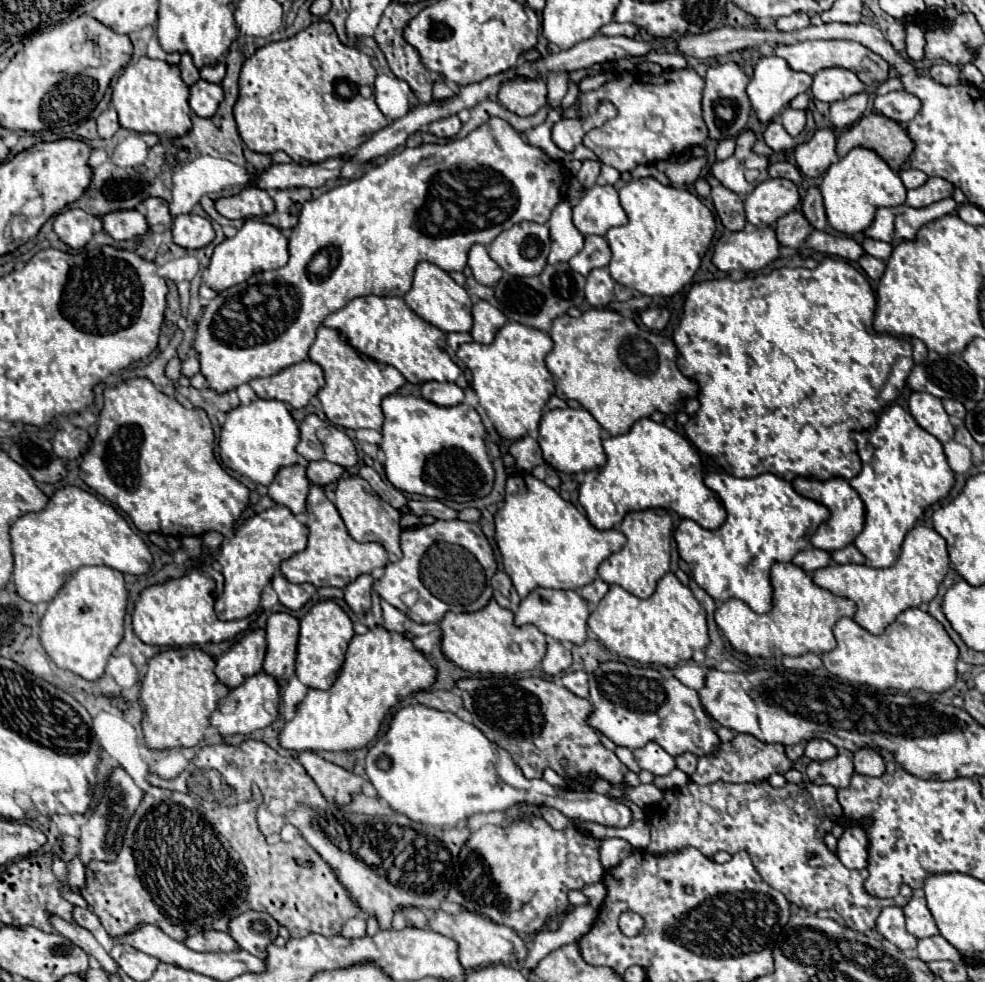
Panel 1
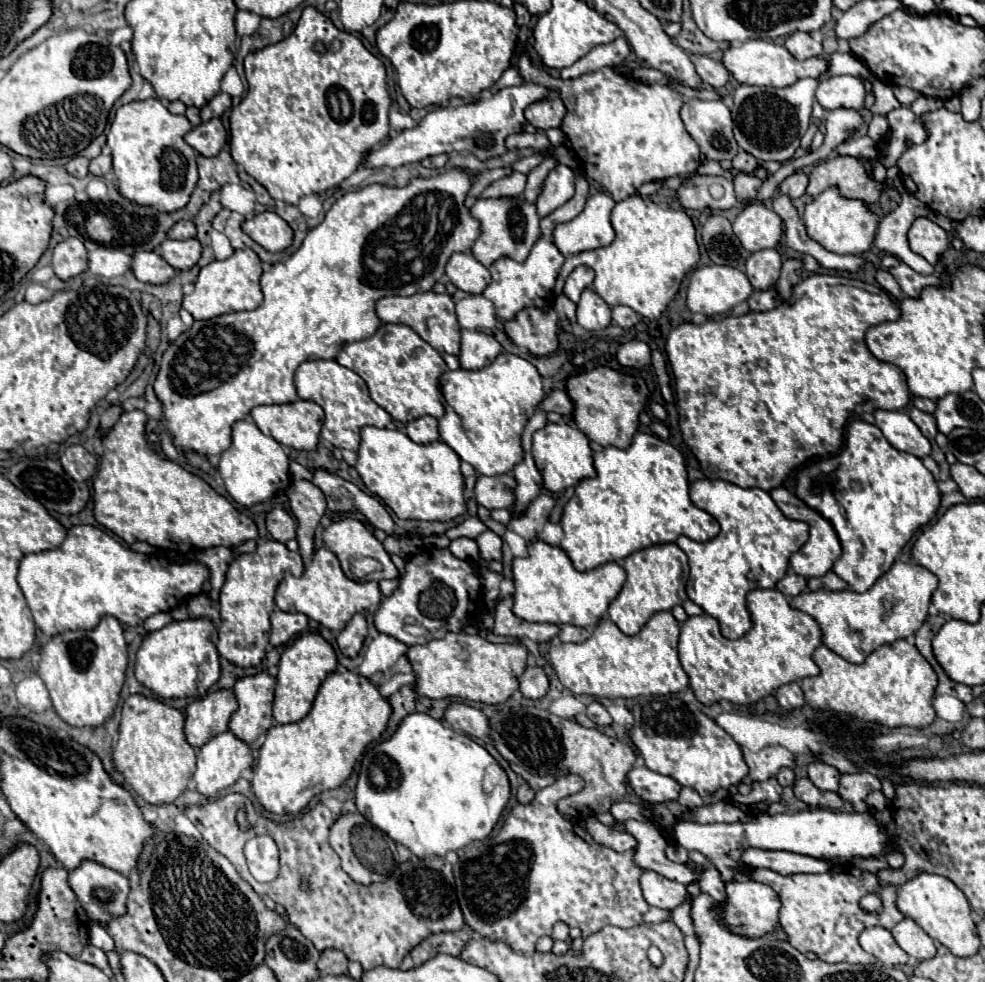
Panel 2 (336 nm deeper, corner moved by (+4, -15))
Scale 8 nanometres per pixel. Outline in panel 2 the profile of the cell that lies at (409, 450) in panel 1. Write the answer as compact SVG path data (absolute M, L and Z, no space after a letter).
M364 427L354 469L372 495L378 495L400 519L450 521L466 513L464 477L458 455L442 441L418 445L398 429Z

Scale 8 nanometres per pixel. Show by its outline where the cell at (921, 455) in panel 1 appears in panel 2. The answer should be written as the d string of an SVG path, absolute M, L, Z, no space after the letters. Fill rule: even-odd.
M854 421L848 427L846 437L846 449L834 457L828 459L808 459L804 463L806 467L800 469L800 465L794 469L794 485L792 491L798 499L802 499L810 509L818 511L824 519L828 519L842 543L842 557L834 563L832 571L850 585L852 591L864 593L874 585L874 581L886 573L902 547L910 541L916 529L926 525L938 511L940 505L940 491L932 477L932 473L924 467L924 463L910 453L894 449L882 431L876 425ZM836 463L836 465L834 465ZM812 465L812 467L808 467ZM826 465L832 465L834 471L826 471Z

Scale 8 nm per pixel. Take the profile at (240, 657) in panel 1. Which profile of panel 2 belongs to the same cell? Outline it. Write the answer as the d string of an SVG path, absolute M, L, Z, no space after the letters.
M216 691L208 693L202 699L192 701L186 707L186 723L184 723L184 735L186 741L198 749L208 739L216 737L218 733L228 729L228 721L232 713L236 711L238 703L232 691Z

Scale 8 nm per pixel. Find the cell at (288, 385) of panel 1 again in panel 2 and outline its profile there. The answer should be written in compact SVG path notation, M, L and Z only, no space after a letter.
M296 401L296 403L288 403L288 405L262 405L262 407L254 407L250 415L252 415L254 423L258 425L258 429L264 435L276 439L280 445L286 445L286 447L292 447L298 451L310 451L310 449L316 449L316 445L318 445L324 411L320 405L316 405L312 401Z

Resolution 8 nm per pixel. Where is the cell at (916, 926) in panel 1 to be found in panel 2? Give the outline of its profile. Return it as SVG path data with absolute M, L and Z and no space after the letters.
M908 917L892 929L892 937L910 957L914 957L918 961L924 961L924 959L930 959L932 955L936 955L934 941Z

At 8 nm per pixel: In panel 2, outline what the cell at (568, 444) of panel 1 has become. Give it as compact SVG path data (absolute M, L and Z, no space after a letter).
M546 423L532 437L532 453L536 459L536 467L544 477L544 489L552 493L562 493L570 485L578 485L586 477L596 477L596 469L592 463L592 449L588 437L566 423Z

